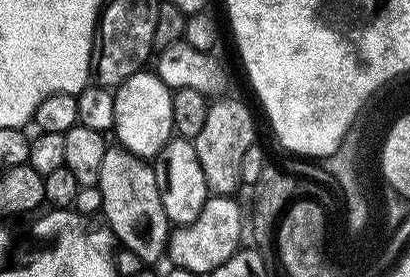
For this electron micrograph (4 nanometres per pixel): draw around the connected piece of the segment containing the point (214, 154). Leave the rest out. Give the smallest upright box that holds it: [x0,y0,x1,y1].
[193,97,256,195]

